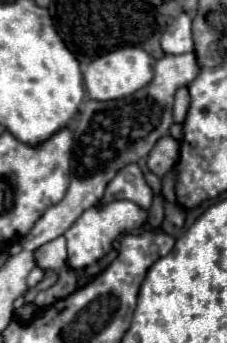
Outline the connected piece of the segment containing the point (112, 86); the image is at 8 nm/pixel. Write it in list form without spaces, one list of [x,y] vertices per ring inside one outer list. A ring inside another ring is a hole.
[[[122,47],[122,49],[110,51],[108,55],[94,59],[84,73],[86,93],[90,99],[96,99],[96,101],[122,99],[126,95],[132,95],[140,87],[146,87],[150,81],[152,81],[152,57],[140,47]]]

